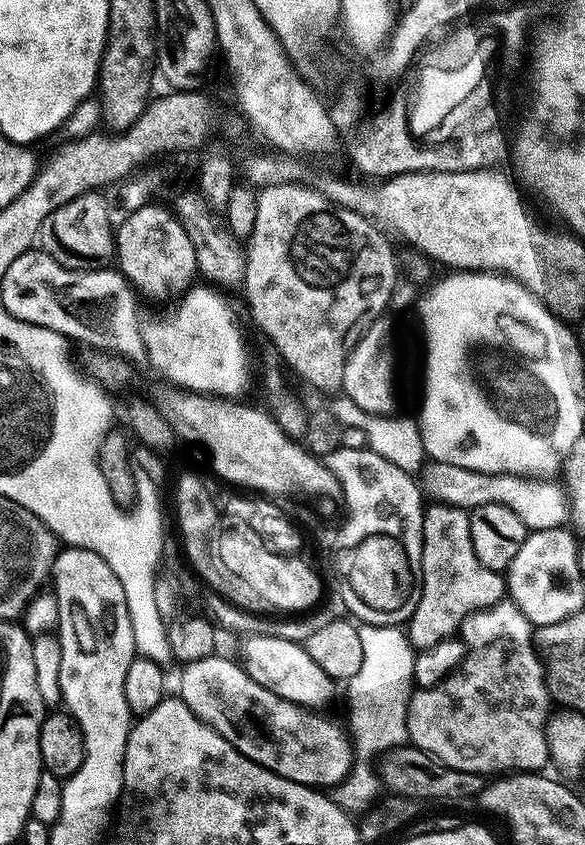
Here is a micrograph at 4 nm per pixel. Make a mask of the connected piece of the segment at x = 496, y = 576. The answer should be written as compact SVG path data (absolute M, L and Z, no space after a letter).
M437 503L425 507L422 538L422 594L406 625L408 641L416 650L453 639L467 616L500 603L506 596L505 577L490 566L482 566L478 554L474 554L465 509Z

